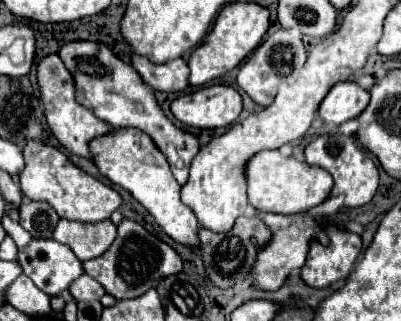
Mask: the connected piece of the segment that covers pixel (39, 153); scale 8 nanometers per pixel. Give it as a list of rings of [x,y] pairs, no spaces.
[[[30,140],[22,150],[22,154],[26,160],[26,168],[20,172],[20,188],[24,196],[28,196],[30,200],[48,202],[58,212],[60,218],[94,224],[94,222],[108,220],[110,214],[120,208],[122,198],[114,188],[102,184],[100,180],[76,168],[60,150]]]

